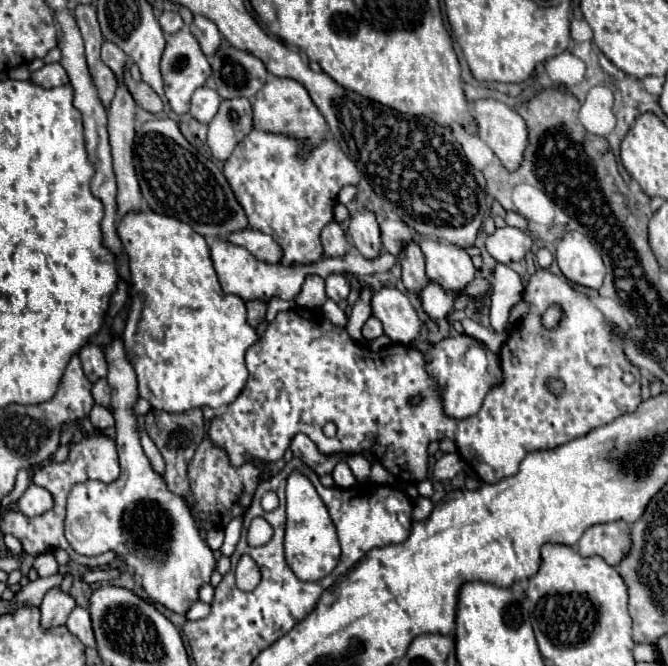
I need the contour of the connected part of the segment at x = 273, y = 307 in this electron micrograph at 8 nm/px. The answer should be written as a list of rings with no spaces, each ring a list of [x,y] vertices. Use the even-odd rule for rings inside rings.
[[[272,297],[270,303],[268,303],[266,319],[268,319],[268,321],[274,321],[276,313],[280,313],[282,309],[294,309],[294,307],[296,307],[296,301],[282,301],[280,297]]]

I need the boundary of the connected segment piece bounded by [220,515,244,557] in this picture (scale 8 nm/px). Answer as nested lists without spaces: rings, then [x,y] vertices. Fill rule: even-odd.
[[[244,515],[233,518],[224,529],[224,542],[220,548],[222,555],[230,557],[236,549],[243,527]]]

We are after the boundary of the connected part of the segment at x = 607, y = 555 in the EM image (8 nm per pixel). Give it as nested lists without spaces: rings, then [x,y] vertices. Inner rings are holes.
[[[604,523],[586,529],[576,545],[582,557],[602,557],[608,565],[618,565],[620,559],[630,551],[630,527],[628,523]]]

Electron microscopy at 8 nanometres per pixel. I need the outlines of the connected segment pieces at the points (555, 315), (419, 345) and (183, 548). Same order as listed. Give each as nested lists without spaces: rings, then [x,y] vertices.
[[[550,305],[542,315],[542,327],[544,329],[554,329],[560,319],[562,319],[562,309],[558,305]]]
[[[468,335],[448,337],[436,345],[430,345],[426,341],[416,341],[414,347],[426,353],[428,373],[438,379],[444,411],[446,411],[446,415],[450,415],[454,419],[466,419],[466,417],[478,413],[486,393],[494,385],[502,383],[500,357],[496,353],[492,353],[490,349],[486,349],[486,345],[482,345],[482,341],[478,341],[474,337],[468,337]]]
[[[114,339],[106,349],[106,361],[108,361],[108,385],[112,387],[112,415],[116,419],[116,445],[120,455],[120,477],[114,483],[102,483],[102,481],[84,481],[72,487],[68,495],[68,515],[66,515],[66,539],[72,545],[72,549],[80,555],[102,555],[106,551],[114,551],[126,565],[126,569],[132,575],[138,575],[142,581],[142,589],[146,595],[164,605],[166,609],[174,613],[186,613],[194,601],[198,601],[198,589],[206,583],[210,583],[210,575],[216,569],[216,557],[214,551],[208,547],[208,543],[200,537],[196,519],[190,511],[190,505],[184,497],[178,497],[166,489],[166,483],[160,473],[156,473],[144,455],[140,447],[138,437],[138,421],[132,413],[132,405],[138,399],[138,387],[136,387],[136,373],[126,359],[122,339]]]

